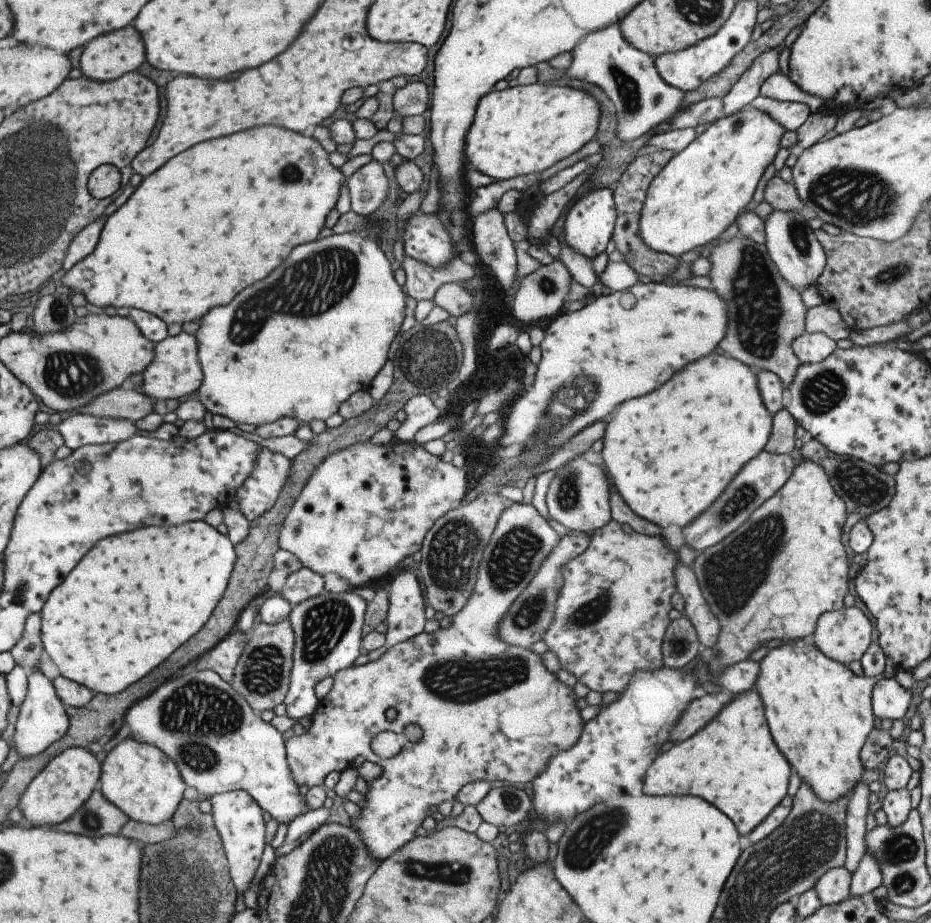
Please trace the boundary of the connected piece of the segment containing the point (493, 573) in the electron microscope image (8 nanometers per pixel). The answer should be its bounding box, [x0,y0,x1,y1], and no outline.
[284,503,583,862]

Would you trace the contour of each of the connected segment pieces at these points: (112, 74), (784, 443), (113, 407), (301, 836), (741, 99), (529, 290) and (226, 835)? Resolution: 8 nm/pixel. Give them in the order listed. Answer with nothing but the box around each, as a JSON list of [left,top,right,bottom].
[[78,26,144,82],[764,407,797,455],[75,387,154,423],[274,806,329,856],[722,49,779,115],[511,261,571,324],[209,790,263,897]]

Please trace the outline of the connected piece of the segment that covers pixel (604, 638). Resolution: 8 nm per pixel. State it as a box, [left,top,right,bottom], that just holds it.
[541,519,676,694]

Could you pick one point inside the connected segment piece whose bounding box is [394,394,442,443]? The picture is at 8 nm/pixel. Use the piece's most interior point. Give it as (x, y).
(419, 410)

